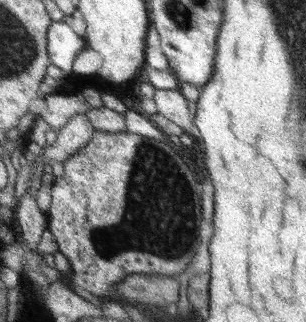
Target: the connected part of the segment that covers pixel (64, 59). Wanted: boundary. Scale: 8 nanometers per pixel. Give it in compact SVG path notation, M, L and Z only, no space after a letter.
M55 22L50 28L50 54L53 64L72 77L75 58L86 48L84 38L77 35L67 22Z

